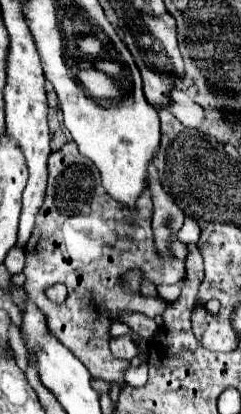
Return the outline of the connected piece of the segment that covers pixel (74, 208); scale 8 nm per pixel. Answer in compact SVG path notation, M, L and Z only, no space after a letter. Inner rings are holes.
M65 143L59 151L49 155L49 181L45 201L37 213L35 229L25 245L25 293L27 299L47 315L51 333L89 369L93 377L101 377L107 383L117 381L121 387L123 371L129 361L117 359L109 351L109 327L117 321L119 309L133 305L133 311L141 311L147 317L161 315L167 301L161 297L141 297L127 293L121 279L127 271L139 269L143 279L153 283L177 283L185 277L185 261L177 257L163 257L155 249L155 237L151 231L153 203L151 193L145 189L139 197L139 211L125 209L115 201L101 185L97 167L77 151L77 145ZM63 283L69 291L65 303L53 303L47 299L45 289L49 285Z

